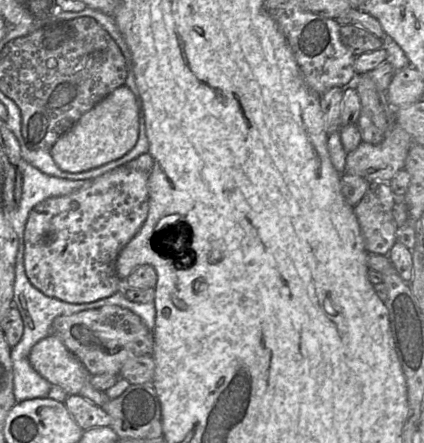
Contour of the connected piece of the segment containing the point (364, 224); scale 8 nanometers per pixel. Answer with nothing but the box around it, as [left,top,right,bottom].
[354,181,398,255]

